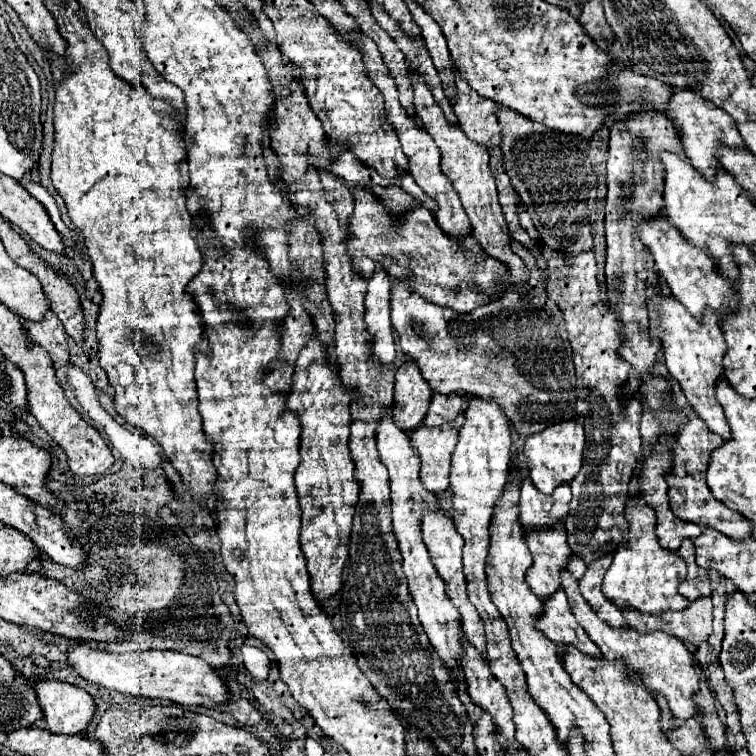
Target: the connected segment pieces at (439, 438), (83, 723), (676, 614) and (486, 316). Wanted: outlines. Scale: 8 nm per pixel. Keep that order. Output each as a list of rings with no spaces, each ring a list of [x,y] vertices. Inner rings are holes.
[[[464,412],[456,416],[450,424],[442,424],[436,428],[416,428],[412,430],[412,444],[420,454],[420,480],[424,488],[432,494],[440,494],[448,488],[448,474],[450,474],[450,454],[456,446],[456,436],[460,426],[464,424]]]
[[[42,680],[32,690],[38,698],[46,730],[54,734],[82,734],[96,710],[92,696],[68,682]]]
[[[700,596],[688,604],[684,610],[670,610],[664,614],[648,614],[634,608],[624,608],[624,618],[636,630],[650,632],[662,630],[680,640],[686,640],[694,646],[700,646],[702,640],[712,632],[712,602],[710,596]]]
[[[394,278],[390,290],[390,320],[398,334],[402,352],[408,354],[420,366],[422,376],[426,376],[426,382],[430,384],[432,392],[452,394],[464,390],[466,394],[474,394],[480,400],[496,402],[508,416],[516,432],[524,436],[532,434],[528,428],[528,418],[538,418],[536,424],[542,422],[544,426],[574,414],[576,374],[572,364],[572,348],[568,344],[568,332],[564,328],[562,312],[556,302],[548,300],[542,286],[512,286],[498,300],[492,300],[492,304],[480,306],[468,314],[458,314],[444,306],[426,302],[420,294],[414,292],[406,278]],[[412,322],[418,322],[422,326],[422,334],[414,330]]]

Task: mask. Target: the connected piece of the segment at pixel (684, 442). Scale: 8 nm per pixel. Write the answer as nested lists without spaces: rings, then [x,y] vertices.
[[[690,410],[688,420],[684,422],[684,428],[674,436],[674,446],[672,446],[672,468],[666,474],[666,482],[668,482],[668,498],[670,498],[670,508],[672,512],[686,522],[694,522],[700,526],[710,526],[720,530],[722,534],[742,540],[748,538],[752,532],[752,522],[748,522],[740,512],[730,510],[724,502],[716,500],[710,492],[710,488],[706,486],[704,480],[704,468],[708,466],[708,452],[712,452],[712,448],[718,448],[724,440],[710,432],[704,424],[704,420],[700,416],[696,416],[694,410]]]

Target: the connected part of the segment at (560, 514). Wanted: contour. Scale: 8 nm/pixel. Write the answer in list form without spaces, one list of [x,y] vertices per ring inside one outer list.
[[[526,478],[520,486],[520,522],[528,528],[542,528],[552,524],[552,520],[564,520],[568,516],[570,486],[560,484],[556,490],[546,496],[536,492],[534,484]]]

